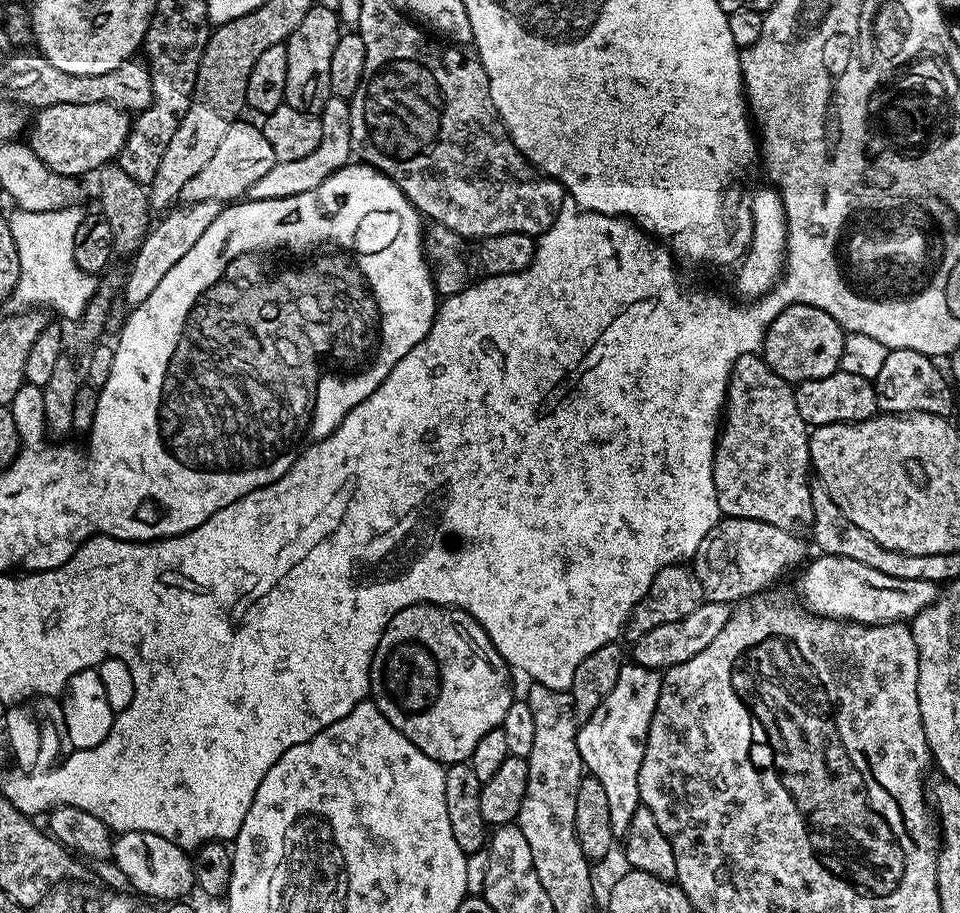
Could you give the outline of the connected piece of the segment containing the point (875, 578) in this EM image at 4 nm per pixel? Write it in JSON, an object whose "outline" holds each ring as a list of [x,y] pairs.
{"outline":[[[823,554],[817,557],[799,573],[800,596],[807,611],[826,616],[829,620],[847,620],[853,624],[908,622],[934,603],[938,595],[937,585],[929,580],[890,578],[890,574],[882,574],[882,570],[854,562],[854,558]]]}

